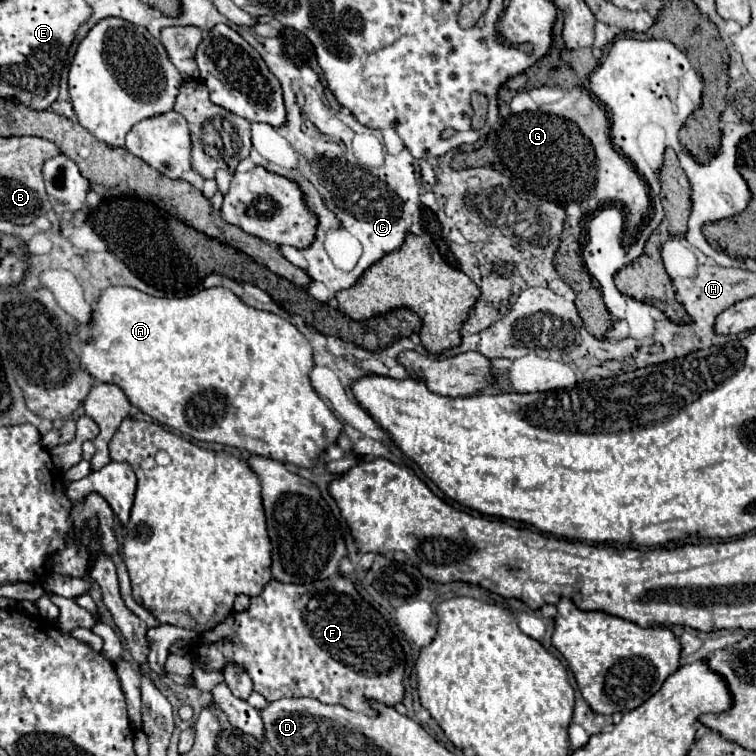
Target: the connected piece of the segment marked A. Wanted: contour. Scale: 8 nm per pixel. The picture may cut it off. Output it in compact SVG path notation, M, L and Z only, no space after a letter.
M109 287L103 291L101 299L97 301L95 309L93 309L93 319L89 325L79 325L73 333L71 333L71 349L81 357L81 365L85 371L89 371L97 381L101 383L115 383L119 385L127 399L139 407L143 413L147 413L151 419L169 425L173 429L179 429L181 433L187 433L199 441L215 441L221 445L229 445L229 447L237 447L237 449L245 449L251 455L261 455L261 457L269 457L281 463L293 463L297 467L315 467L317 461L321 459L321 455L337 443L341 431L343 431L343 423L331 413L331 409L321 401L321 397L315 393L311 381L309 381L309 373L313 369L313 351L311 351L311 343L301 335L301 331L291 325L287 319L269 313L269 311L259 311L255 307L245 305L241 299L237 299L229 289L225 287L213 287L213 289L203 289L195 295L187 295L187 297L153 297L147 295L139 289L133 287Z

